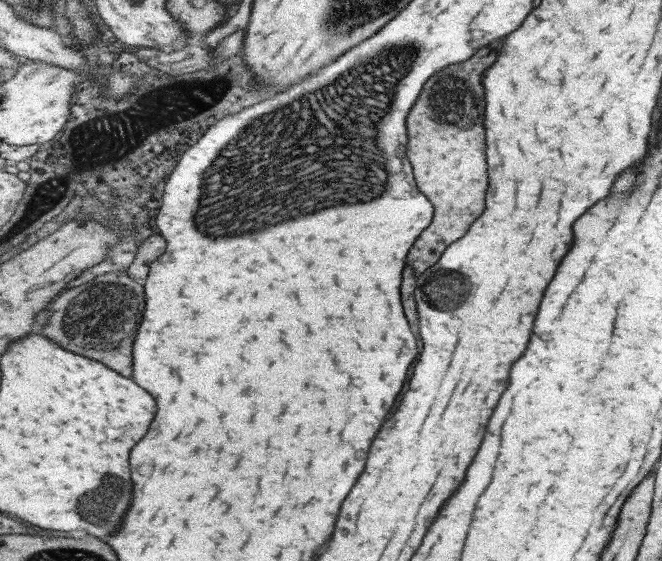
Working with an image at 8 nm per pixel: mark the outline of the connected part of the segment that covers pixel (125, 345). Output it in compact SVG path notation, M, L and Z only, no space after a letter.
M109 272L91 282L75 286L59 294L57 302L49 303L51 316L43 332L57 340L63 348L81 352L83 356L101 360L117 368L123 376L133 374L133 344L137 328L145 312L145 283L134 279L128 272Z

